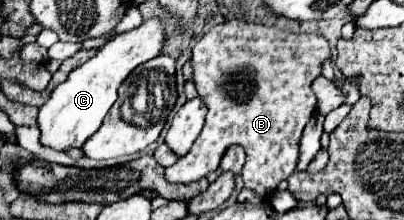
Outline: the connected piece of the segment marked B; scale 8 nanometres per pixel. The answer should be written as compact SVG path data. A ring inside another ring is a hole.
M230 19L222 25L208 29L204 37L192 47L190 57L194 71L192 81L196 85L198 97L208 107L206 123L190 153L166 169L166 181L176 185L190 185L216 171L228 147L242 145L246 151L246 161L241 173L245 187L256 191L260 197L272 195L278 183L288 179L288 175L296 169L298 141L306 123L316 113L318 105L318 99L312 91L312 83L322 73L322 63L326 59L330 59L330 45L322 35L290 33L278 27L246 23L238 19Z

